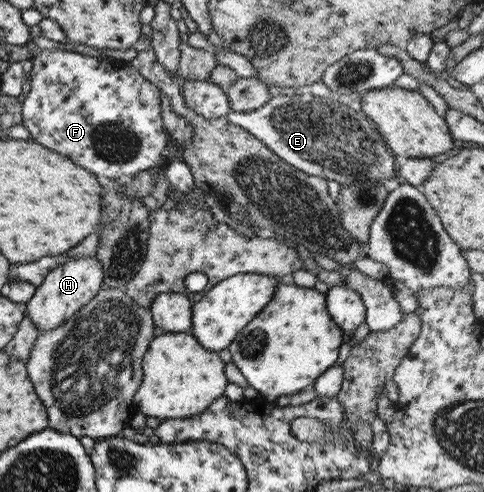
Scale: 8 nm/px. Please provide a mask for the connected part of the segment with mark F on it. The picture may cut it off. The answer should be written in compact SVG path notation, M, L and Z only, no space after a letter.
M32 40L22 44L34 52L34 56L30 59L32 61L31 71L29 72L30 89L20 104L22 119L19 123L26 128L30 139L39 143L42 147L46 147L46 149L52 149L52 151L68 157L72 163L80 165L82 169L90 171L91 174L102 175L102 177L108 177L108 179L112 180L125 180L138 174L139 171L162 163L162 153L166 151L166 135L164 135L164 127L162 127L162 120L160 119L160 91L153 83L146 81L146 78L143 78L138 73L138 70L119 61L106 61L94 57L86 57L71 51L60 51L58 49L54 51L40 50Z

